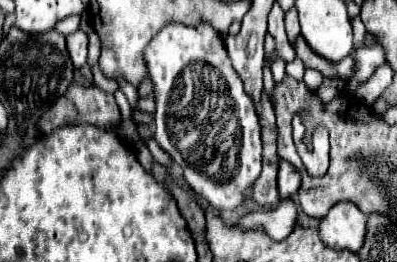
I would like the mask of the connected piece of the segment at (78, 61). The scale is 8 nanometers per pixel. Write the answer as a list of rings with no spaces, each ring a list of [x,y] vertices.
[[[81,30],[69,34],[67,36],[67,50],[69,50],[73,66],[81,68],[87,60],[87,36]]]

